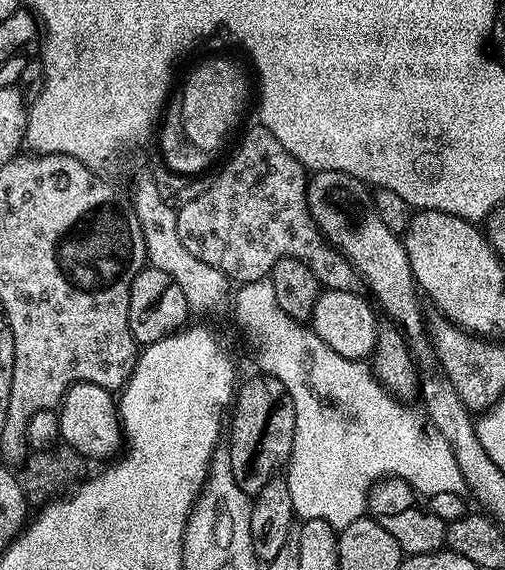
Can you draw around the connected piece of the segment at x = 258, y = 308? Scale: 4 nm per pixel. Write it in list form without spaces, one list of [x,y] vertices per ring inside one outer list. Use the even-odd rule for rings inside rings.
[[[260,278],[254,282],[238,285],[232,302],[233,314],[237,317],[238,324],[245,329],[246,336],[253,341],[253,346],[257,349],[258,364],[266,370],[264,373],[268,375],[268,377],[279,380],[283,384],[287,396],[291,396],[291,400],[293,401],[295,428],[293,429],[291,456],[287,463],[287,469],[284,471],[283,480],[291,492],[293,513],[298,519],[304,520],[310,518],[311,520],[323,520],[328,526],[333,527],[334,531],[339,532],[343,528],[347,528],[347,524],[351,524],[357,518],[366,517],[367,495],[369,491],[373,489],[374,484],[381,481],[382,478],[402,478],[408,486],[412,486],[414,491],[416,491],[418,495],[422,494],[422,496],[428,496],[435,492],[455,492],[456,494],[461,494],[462,491],[466,489],[463,476],[459,472],[459,464],[455,464],[455,456],[451,452],[451,448],[447,444],[445,437],[430,428],[427,425],[426,419],[422,417],[420,413],[417,415],[416,412],[409,407],[409,404],[390,394],[389,391],[374,378],[372,369],[370,369],[364,361],[339,356],[339,352],[335,352],[335,348],[327,348],[327,344],[323,344],[323,340],[319,340],[319,336],[315,336],[312,329],[306,328],[302,323],[294,321],[291,316],[287,316],[287,312],[283,312],[283,308],[279,308],[279,300],[275,300],[275,288],[270,284],[268,278]]]

